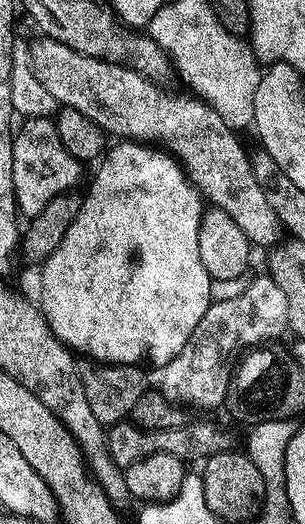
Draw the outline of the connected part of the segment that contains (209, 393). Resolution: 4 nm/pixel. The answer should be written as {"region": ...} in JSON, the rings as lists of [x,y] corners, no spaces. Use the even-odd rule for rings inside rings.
{"region":[[[262,276],[249,280],[246,290],[231,300],[210,301],[203,320],[195,324],[195,332],[183,344],[183,352],[165,366],[158,366],[148,375],[147,382],[167,403],[178,402],[181,406],[194,406],[197,410],[213,410],[224,407],[229,382],[243,352],[250,348],[269,344],[272,338],[289,330],[287,296],[275,280]]]}

